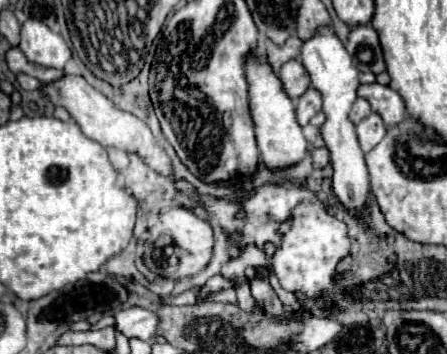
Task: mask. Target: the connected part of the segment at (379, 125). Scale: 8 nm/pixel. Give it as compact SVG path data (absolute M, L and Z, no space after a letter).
M371 113L369 117L365 117L357 125L357 139L359 139L359 145L361 145L363 153L371 151L385 137L385 133L387 133L385 123L377 113Z

